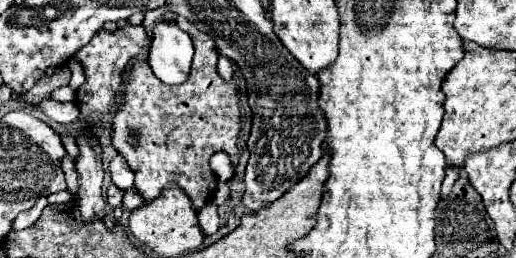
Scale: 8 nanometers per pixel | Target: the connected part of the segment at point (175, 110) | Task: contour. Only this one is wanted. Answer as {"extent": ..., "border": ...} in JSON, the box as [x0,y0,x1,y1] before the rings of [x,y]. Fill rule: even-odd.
{"extent":[111,16,241,210],"border":[[[177,16],[175,22],[191,36],[195,46],[189,78],[171,88],[153,74],[145,60],[135,62],[129,80],[123,84],[123,100],[117,104],[111,118],[111,144],[131,166],[135,188],[145,202],[155,200],[167,184],[175,182],[187,192],[193,206],[199,210],[209,196],[215,194],[217,176],[209,168],[211,156],[215,152],[227,152],[231,164],[239,164],[237,134],[241,128],[241,108],[235,82],[225,82],[217,74],[219,52],[211,36],[197,30],[183,16]]]}

